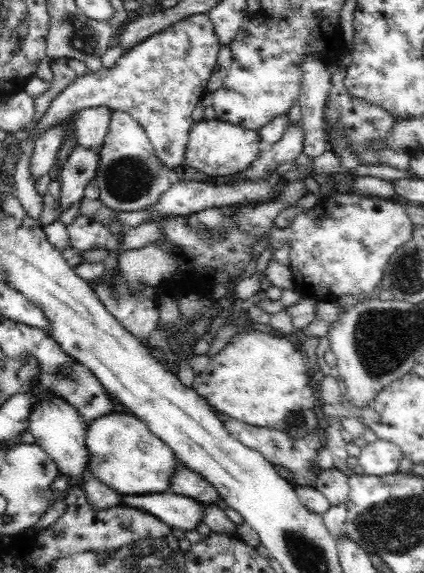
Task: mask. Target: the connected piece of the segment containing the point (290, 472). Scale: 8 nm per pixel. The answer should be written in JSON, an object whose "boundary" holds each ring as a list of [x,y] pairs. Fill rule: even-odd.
{"boundary":[[[211,407],[211,409],[229,436],[241,442],[244,446],[261,452],[262,456],[268,459],[268,462],[272,464],[282,464],[278,469],[291,481],[293,486],[311,486],[313,480],[316,478],[313,477],[313,473],[310,473],[310,471],[306,469],[306,465],[310,461],[315,463],[314,454],[316,454],[320,446],[320,436],[316,433],[316,430],[307,432],[307,435],[292,437],[292,435],[288,435],[288,431],[274,429],[272,427],[250,425],[237,421],[236,418],[225,415],[218,411],[218,409],[214,409],[214,407]]]}

